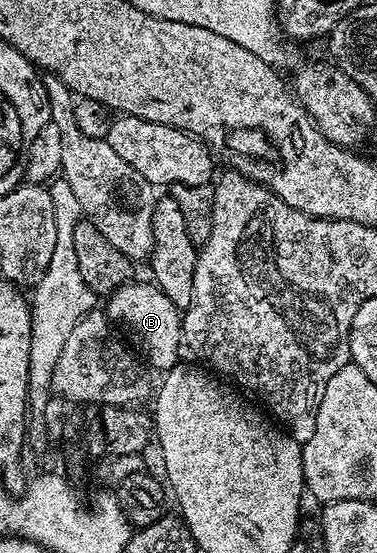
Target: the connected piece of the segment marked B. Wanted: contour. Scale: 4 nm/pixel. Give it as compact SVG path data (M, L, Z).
M128 280L110 294L106 299L105 313L120 331L125 330L124 335L132 345L137 344L142 352L140 355L149 366L151 364L158 372L166 372L178 365L180 359L179 346L181 350L183 344L181 312L158 286L150 281L135 281Z

